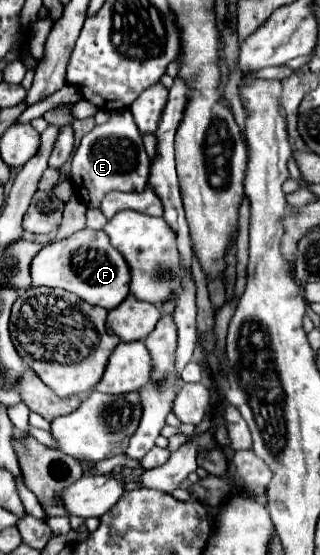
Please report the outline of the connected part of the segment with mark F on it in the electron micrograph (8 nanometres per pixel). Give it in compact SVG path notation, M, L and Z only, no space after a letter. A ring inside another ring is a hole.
M82 229L68 239L42 247L32 261L32 285L60 287L80 295L80 299L92 305L114 309L130 293L130 267L122 253L110 245L110 239L104 231Z

